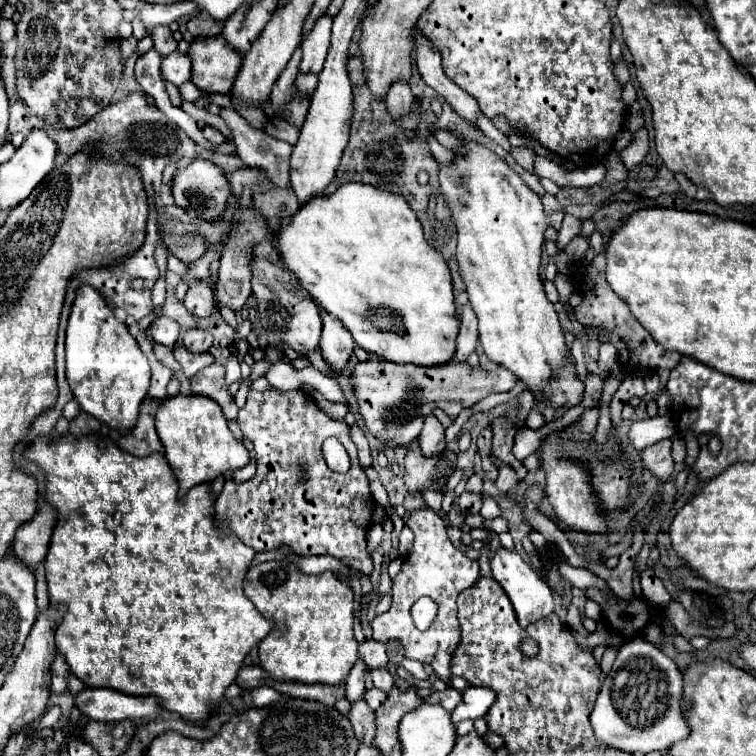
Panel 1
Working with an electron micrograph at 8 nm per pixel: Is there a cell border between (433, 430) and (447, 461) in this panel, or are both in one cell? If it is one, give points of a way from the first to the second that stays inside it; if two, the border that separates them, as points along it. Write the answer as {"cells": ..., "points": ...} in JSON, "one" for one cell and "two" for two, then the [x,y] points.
{"cells":"two","points":[[417,439],[419,441],[423,454],[427,455],[428,457],[434,456],[435,454],[440,454],[442,451],[446,450]]}

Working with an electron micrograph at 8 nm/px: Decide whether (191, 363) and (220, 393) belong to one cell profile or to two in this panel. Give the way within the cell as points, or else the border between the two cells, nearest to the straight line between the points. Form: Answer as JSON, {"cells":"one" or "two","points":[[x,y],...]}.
{"cells":"two","points":[[191,379],[195,377],[195,374],[197,374],[197,372],[200,372],[207,366],[210,366],[211,364],[215,363]]}

